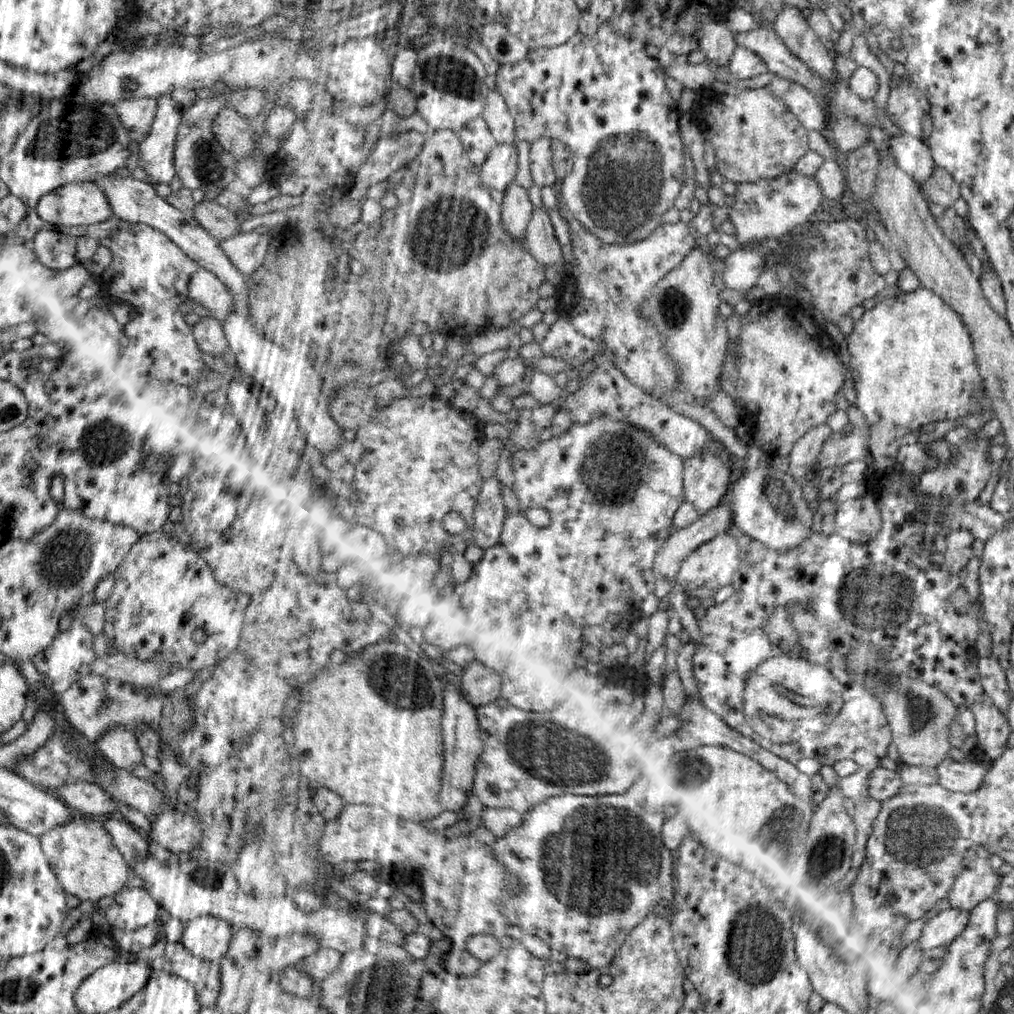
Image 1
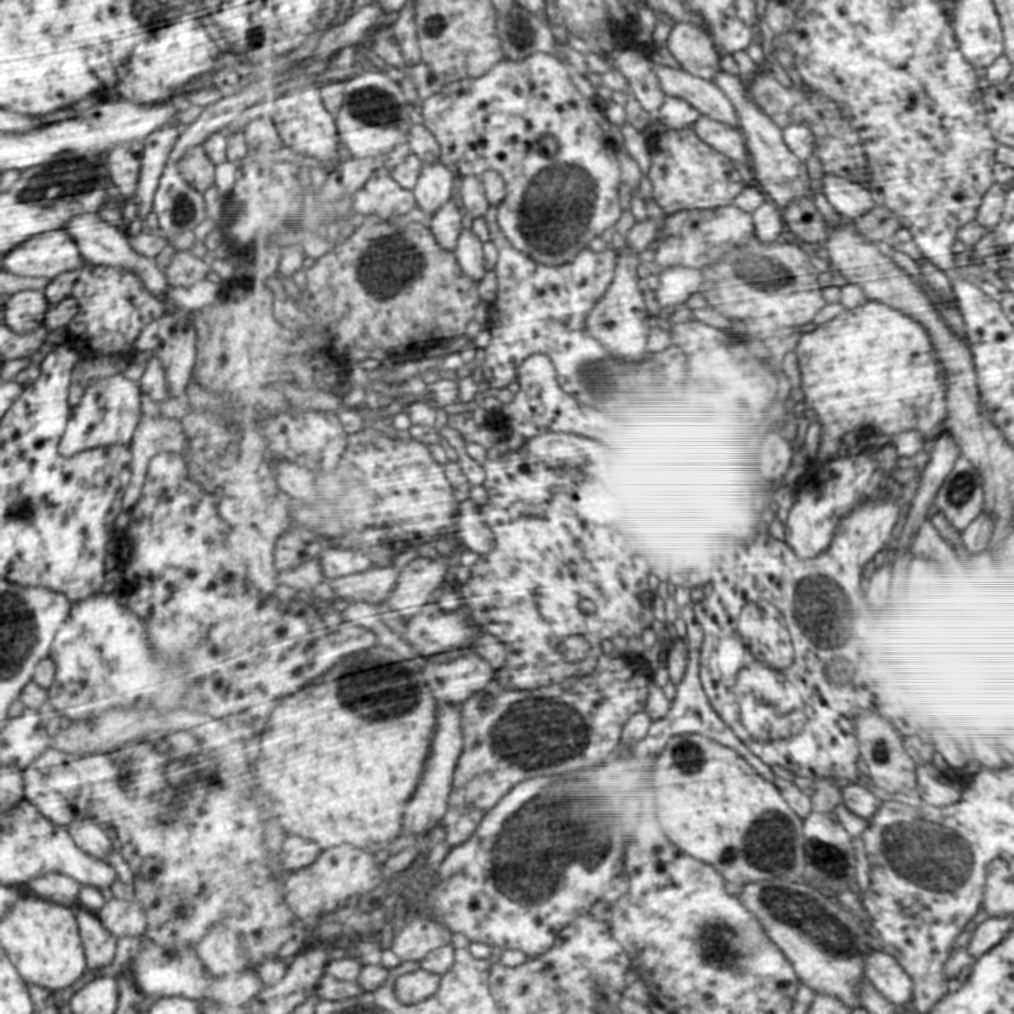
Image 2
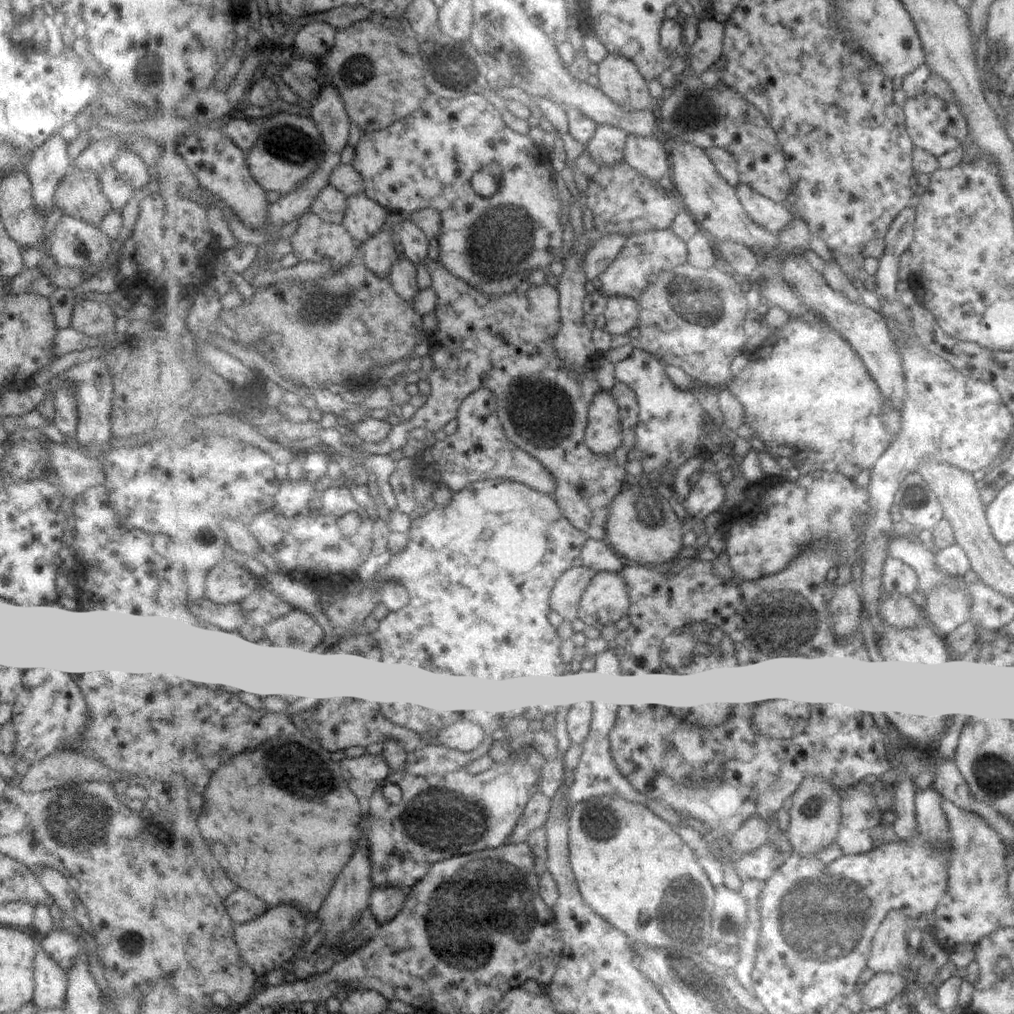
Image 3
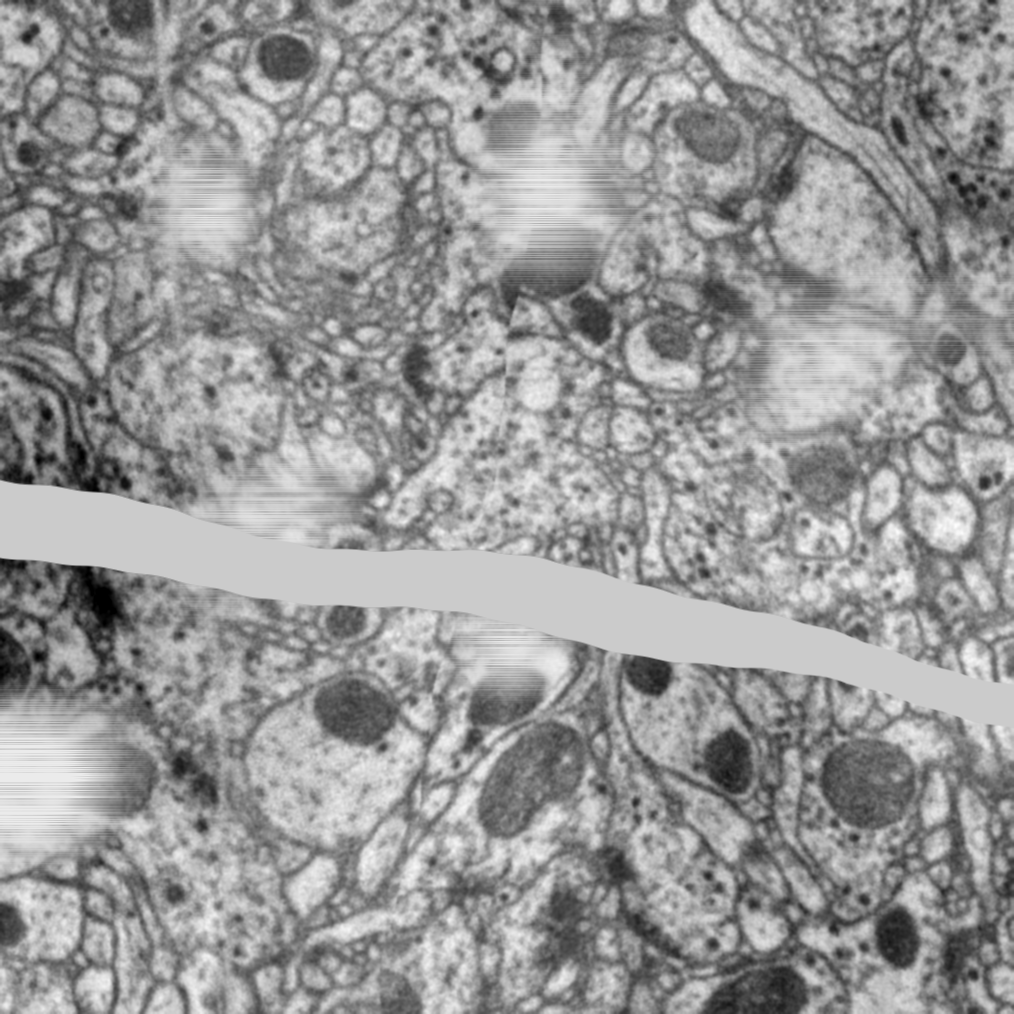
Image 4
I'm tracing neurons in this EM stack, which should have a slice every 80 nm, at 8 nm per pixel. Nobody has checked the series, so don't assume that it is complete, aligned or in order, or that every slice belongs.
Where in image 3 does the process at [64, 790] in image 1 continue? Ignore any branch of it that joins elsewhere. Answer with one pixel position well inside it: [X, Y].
[18, 913]

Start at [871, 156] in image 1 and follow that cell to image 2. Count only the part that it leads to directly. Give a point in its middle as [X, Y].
[806, 222]

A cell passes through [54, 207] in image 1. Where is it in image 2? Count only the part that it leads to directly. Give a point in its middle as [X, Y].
[48, 254]

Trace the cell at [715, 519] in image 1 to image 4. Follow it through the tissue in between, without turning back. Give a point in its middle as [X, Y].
[595, 432]

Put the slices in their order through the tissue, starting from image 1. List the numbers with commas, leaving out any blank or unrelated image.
1, 2, 3, 4

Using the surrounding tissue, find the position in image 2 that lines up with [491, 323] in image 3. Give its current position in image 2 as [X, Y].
[545, 286]

